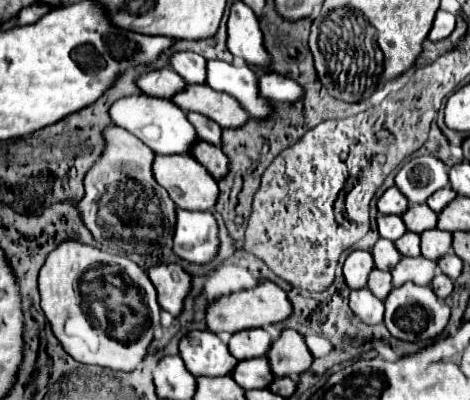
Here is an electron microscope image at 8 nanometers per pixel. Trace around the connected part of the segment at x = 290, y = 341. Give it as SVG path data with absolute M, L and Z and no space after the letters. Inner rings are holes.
M283 330L281 338L271 346L267 358L271 360L271 370L277 378L299 378L299 374L309 370L313 364L311 350L307 348L303 336L295 330Z

